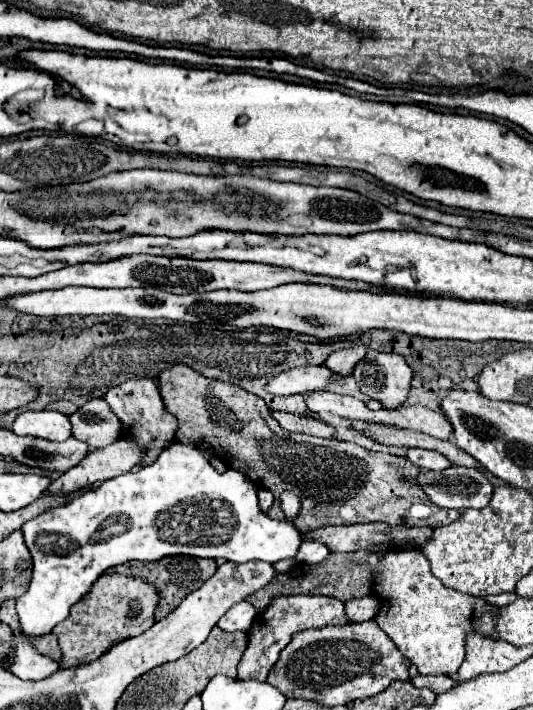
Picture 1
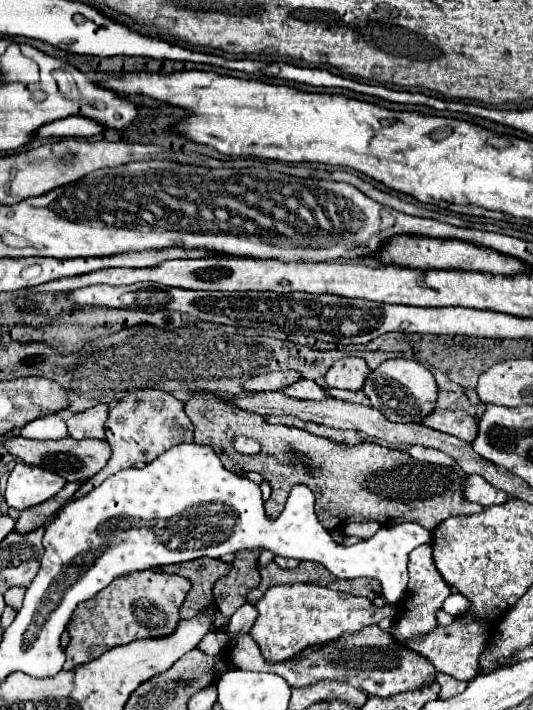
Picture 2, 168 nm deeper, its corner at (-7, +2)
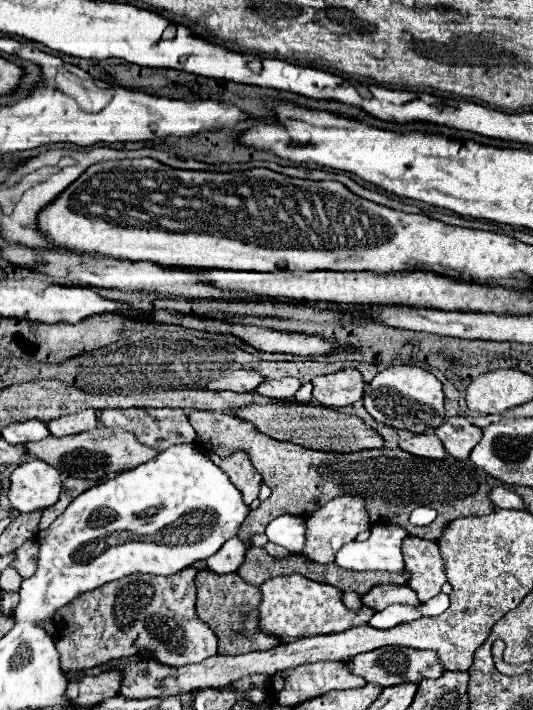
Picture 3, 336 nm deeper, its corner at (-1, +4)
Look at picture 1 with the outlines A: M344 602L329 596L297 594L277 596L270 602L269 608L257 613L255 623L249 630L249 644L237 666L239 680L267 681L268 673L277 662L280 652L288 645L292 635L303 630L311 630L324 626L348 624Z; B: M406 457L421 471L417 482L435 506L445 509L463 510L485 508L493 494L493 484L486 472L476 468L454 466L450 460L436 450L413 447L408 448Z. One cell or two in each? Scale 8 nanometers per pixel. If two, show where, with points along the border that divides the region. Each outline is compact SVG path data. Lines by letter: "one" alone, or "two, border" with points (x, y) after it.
A: one
B: two, border (453, 465), (440, 470), (421, 471)

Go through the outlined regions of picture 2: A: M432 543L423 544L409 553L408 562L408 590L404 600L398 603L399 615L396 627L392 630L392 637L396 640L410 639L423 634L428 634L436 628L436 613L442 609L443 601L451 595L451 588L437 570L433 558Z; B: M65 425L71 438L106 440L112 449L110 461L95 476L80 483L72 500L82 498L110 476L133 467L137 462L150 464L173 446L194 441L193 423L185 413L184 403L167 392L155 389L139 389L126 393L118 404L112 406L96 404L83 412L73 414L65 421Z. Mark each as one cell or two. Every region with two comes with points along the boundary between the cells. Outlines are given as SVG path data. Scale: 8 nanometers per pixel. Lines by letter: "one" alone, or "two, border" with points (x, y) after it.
A: one
B: two, border (109, 406), (103, 425), (106, 439)

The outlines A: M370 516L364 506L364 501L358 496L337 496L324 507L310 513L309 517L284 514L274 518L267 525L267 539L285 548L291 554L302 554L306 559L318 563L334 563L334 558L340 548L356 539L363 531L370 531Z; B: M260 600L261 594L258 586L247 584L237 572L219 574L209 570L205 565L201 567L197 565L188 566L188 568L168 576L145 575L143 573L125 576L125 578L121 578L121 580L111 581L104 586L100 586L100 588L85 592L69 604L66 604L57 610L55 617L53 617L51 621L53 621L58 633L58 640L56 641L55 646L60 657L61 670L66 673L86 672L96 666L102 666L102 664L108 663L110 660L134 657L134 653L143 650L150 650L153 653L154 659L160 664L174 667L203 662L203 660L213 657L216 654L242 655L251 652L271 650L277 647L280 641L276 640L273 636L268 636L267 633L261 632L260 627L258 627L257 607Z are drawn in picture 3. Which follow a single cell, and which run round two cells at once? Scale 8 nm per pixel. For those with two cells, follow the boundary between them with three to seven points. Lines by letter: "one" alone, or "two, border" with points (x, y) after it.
A: two, border (306, 517), (305, 545), (302, 553)
B: two, border (199, 567), (193, 579), (195, 586), (193, 609), (195, 614), (216, 636), (218, 653)

